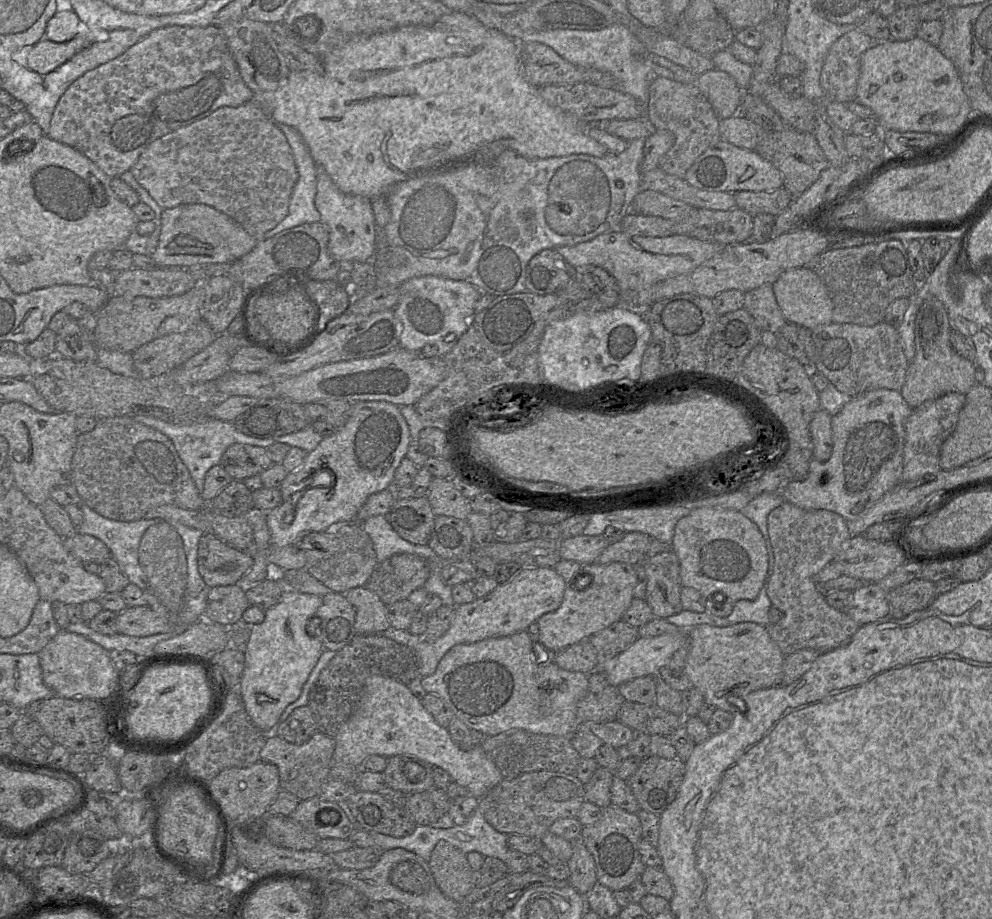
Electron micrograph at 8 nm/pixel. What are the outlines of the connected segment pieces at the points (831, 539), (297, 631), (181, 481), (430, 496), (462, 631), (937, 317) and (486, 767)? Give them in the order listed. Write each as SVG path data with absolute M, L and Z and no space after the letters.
M784 501L780 506L778 506L769 513L768 533L774 551L775 565L771 577L767 580L767 595L772 605L774 605L783 612L783 617L776 624L770 624L769 626L767 626L767 630L771 639L778 645L784 656L788 656L803 649L810 649L815 650L819 653L824 653L843 645L855 634L855 632L859 629L861 625L854 621L847 614L846 610L835 609L827 603L826 594L821 591L821 586L815 582L815 575L819 573L827 564L829 564L835 559L835 557L839 554L839 552L842 550L842 548L850 538L851 535L849 533L847 521L841 515L829 510L803 510L787 501Z
M286 590L283 598L275 606L265 611L264 621L251 626L251 636L244 649L245 668L237 690L251 721L266 734L275 730L285 708L300 697L304 684L324 651L321 636L314 639L309 627L311 618L316 615L322 603L321 596Z
M131 416L100 419L92 431L79 434L71 468L72 484L82 503L111 520L141 520L149 510L161 505L173 505L194 511L202 511L208 505L198 492L189 470L170 438L154 428L136 422Z
M434 477L426 498L435 516L449 516L466 520L472 512L472 499L465 498L454 487L451 479Z
M522 567L511 580L498 584L485 597L457 605L448 631L436 640L421 639L414 648L419 660L419 676L432 675L443 656L455 645L527 631L543 614L552 612L561 605L566 586L565 580L553 567Z
M927 296L916 314L915 356L909 362L906 379L900 390L905 401L913 409L947 393L966 394L976 384L976 366L973 361L954 351L950 343L951 331L951 322L942 302L934 296Z
M374 675L366 680L354 712L334 736L333 761L360 768L366 758L380 755L414 756L448 772L453 782L480 799L503 780L503 776L480 744L462 751L452 741L447 728L439 725L409 687L390 677Z

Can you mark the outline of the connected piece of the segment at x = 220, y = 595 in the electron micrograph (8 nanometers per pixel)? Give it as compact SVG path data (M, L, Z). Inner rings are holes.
M241 585L215 586L209 591L203 619L230 627L242 619L249 606L245 588Z

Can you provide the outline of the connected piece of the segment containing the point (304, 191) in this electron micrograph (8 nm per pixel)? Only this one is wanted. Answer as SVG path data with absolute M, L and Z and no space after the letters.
M274 123L280 129L293 151L298 180L293 188L287 216L273 229L263 234L268 239L277 233L305 223L319 222L321 214L315 206L317 193L317 164L300 133L293 127Z

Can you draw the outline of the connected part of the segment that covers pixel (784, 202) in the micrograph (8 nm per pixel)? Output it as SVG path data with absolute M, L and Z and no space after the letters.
M784 187L774 191L739 191L734 196L736 207L752 216L760 213L777 216L795 198Z

